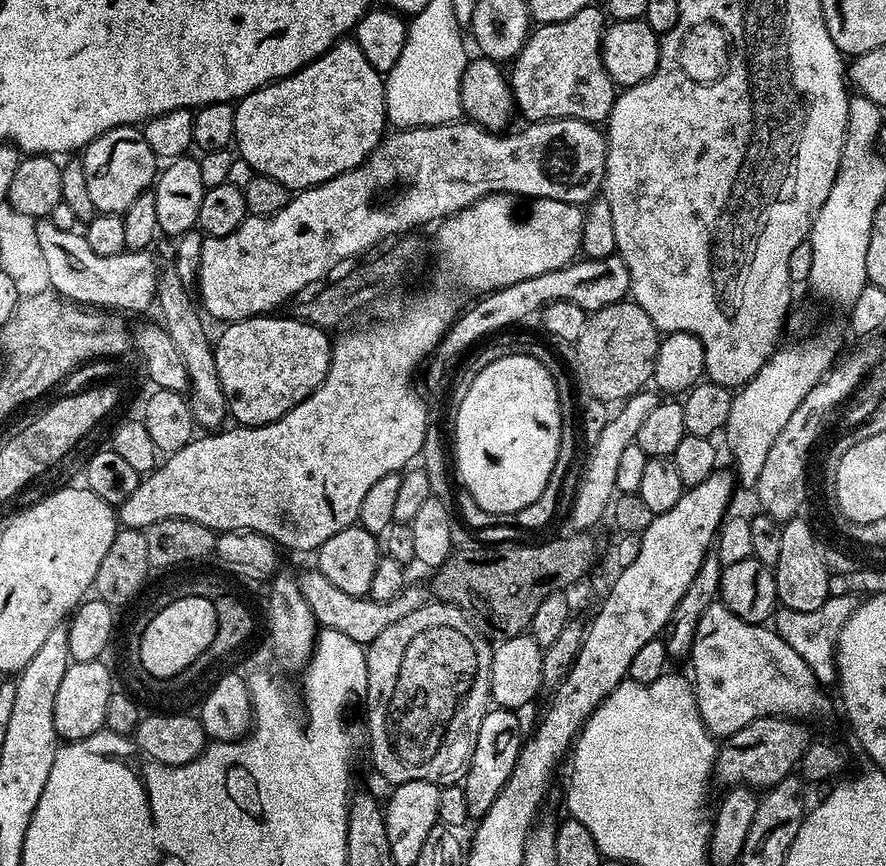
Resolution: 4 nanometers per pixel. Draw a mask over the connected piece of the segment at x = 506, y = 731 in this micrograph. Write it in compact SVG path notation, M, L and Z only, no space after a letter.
M493 707L486 714L486 718L482 718L482 730L478 730L474 758L470 762L470 770L462 781L469 817L479 818L486 814L486 810L490 810L494 798L498 798L502 786L514 770L522 747L520 720L516 716L519 715L513 709Z

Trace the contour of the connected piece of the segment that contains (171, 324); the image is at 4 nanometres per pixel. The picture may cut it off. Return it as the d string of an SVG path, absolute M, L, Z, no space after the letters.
M168 266L160 272L160 280L156 283L155 307L160 307L159 323L170 334L170 342L178 346L178 354L182 354L182 362L186 362L186 374L188 375L187 395L192 406L192 419L201 429L216 430L229 415L228 403L222 390L222 382L218 378L218 366L216 365L216 353L213 341L208 340L208 332L200 321L200 312L192 301L189 287L178 278L175 267Z

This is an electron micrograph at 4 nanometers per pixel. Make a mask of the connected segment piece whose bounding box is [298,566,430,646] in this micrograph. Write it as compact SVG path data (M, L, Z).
M315 566L309 568L309 572L299 573L298 579L302 598L306 598L310 610L316 615L317 625L321 629L338 630L338 634L346 634L346 638L354 638L354 642L365 646L372 644L374 638L378 638L378 634L386 630L386 626L394 626L398 618L414 614L414 610L418 610L430 600L430 592L425 585L424 589L422 585L412 583L388 602L378 602L368 596L346 594L343 590L338 590L338 586L334 586L334 582L330 582L330 578L326 578L326 574L322 574L319 568Z

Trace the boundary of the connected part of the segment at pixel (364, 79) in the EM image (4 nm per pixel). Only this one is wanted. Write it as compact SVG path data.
M355 39L336 41L333 48L323 52L305 68L254 90L235 105L235 147L240 147L239 159L250 162L253 173L269 176L290 190L314 188L343 172L356 168L380 145L386 135L384 111L385 77L366 62L366 56Z

